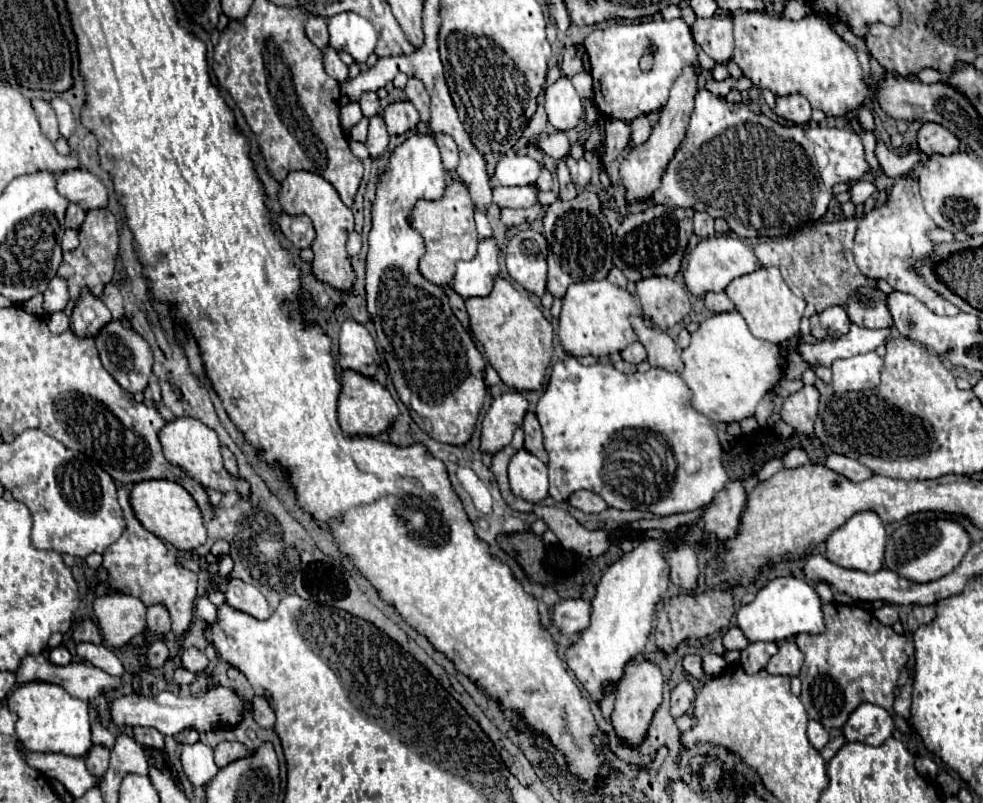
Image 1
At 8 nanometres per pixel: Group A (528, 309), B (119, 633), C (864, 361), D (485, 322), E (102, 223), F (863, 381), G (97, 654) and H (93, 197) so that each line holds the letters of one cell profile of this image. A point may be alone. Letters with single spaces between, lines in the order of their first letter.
A D
B
C F
E
G
H

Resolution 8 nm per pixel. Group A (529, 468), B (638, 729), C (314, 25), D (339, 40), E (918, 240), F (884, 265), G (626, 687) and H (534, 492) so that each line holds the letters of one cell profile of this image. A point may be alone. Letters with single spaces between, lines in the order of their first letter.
A H
B G
C
D
E F

